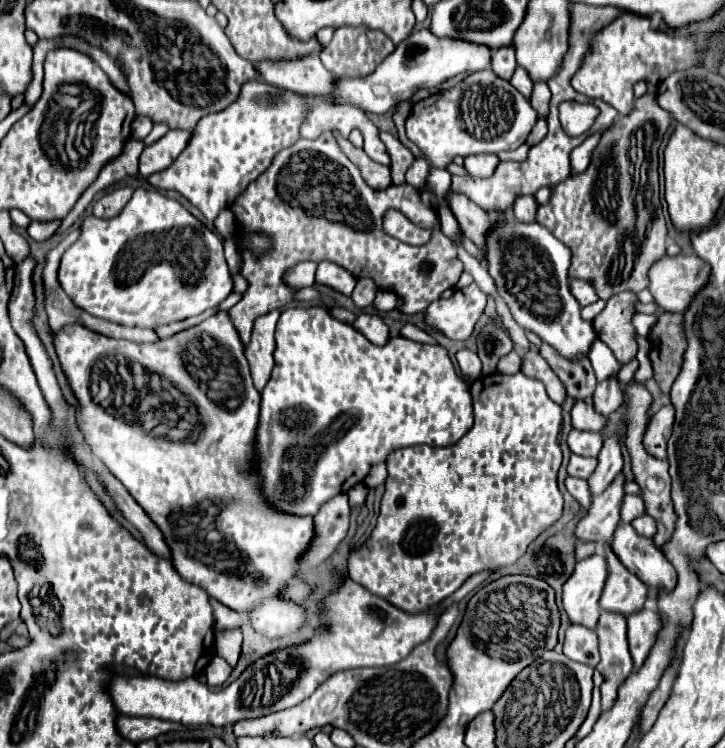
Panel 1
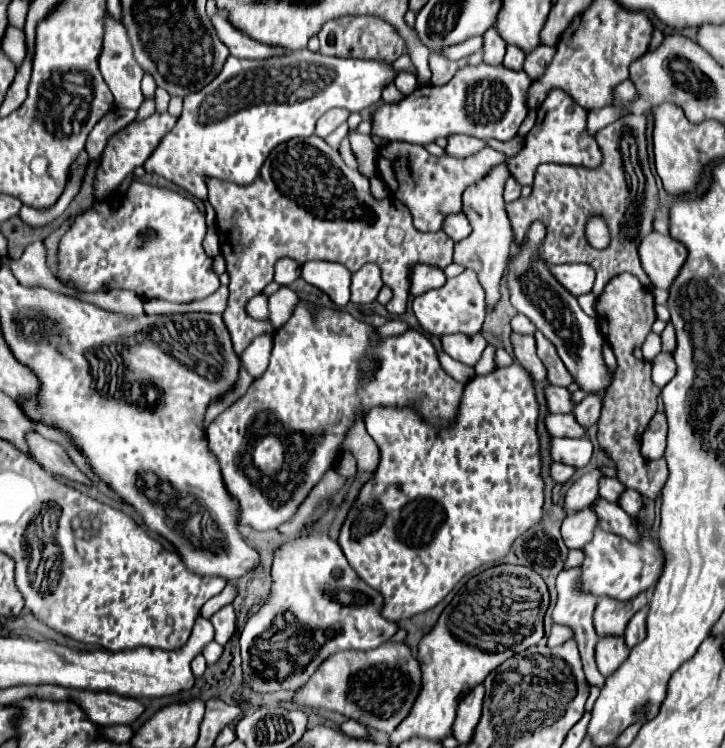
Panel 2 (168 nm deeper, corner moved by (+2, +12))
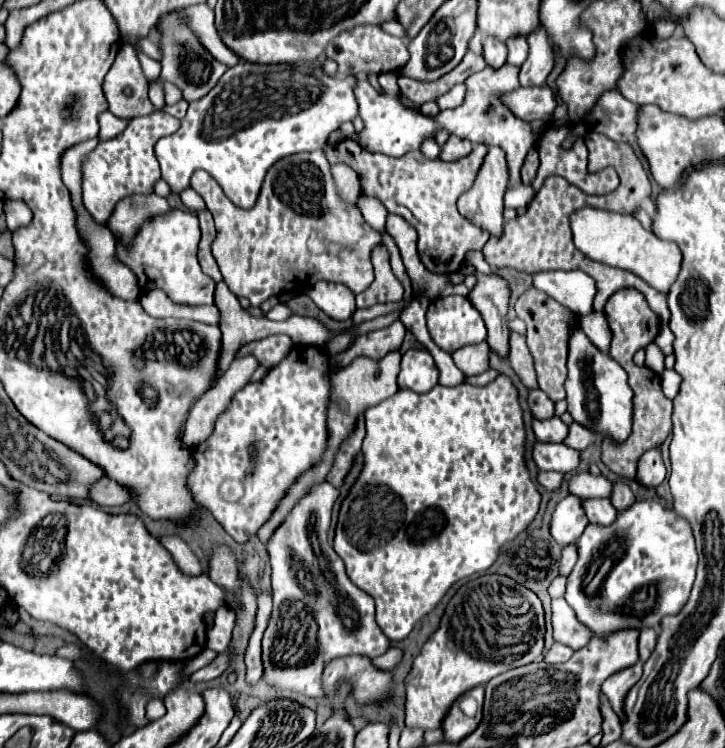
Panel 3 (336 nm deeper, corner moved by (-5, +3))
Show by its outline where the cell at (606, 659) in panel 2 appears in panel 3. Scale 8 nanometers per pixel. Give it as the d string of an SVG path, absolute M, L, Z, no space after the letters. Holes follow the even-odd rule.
M638 661L636 665L628 667L628 669L620 669L614 675L610 675L604 683L602 683L602 691L606 693L606 697L612 701L612 707L616 709L616 713L620 713L622 717L622 703L624 703L624 693L628 693L628 689L640 679L642 673L642 663Z

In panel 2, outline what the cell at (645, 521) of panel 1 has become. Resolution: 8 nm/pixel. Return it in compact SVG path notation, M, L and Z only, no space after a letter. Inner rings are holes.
M625 490L623 496L619 496L617 504L629 514L629 516L637 516L641 510L641 494L637 494L635 490Z

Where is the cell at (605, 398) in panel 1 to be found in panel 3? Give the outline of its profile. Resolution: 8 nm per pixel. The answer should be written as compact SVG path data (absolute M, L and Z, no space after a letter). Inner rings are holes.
M572 423L570 425L570 433L568 433L568 439L564 441L568 447L572 449L578 449L578 451L584 451L588 445L592 445L596 441L596 433L592 429L586 429L584 425L578 425L578 423Z

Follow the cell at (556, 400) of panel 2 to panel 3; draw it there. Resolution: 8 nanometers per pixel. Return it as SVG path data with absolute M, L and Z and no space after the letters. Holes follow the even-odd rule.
M542 389L530 391L528 403L530 403L532 415L536 419L550 419L550 417L554 417L554 401Z

